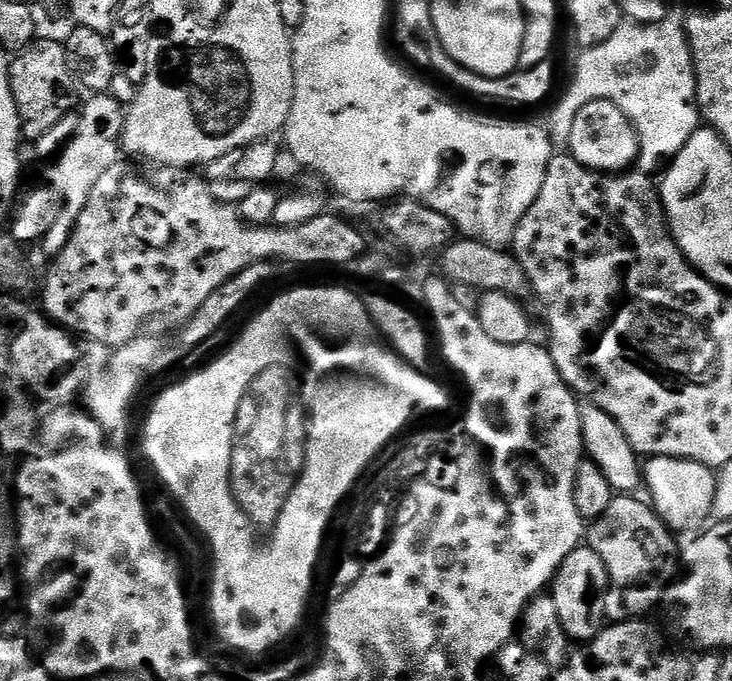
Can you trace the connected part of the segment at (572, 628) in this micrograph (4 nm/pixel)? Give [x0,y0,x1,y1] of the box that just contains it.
[550,546,608,642]

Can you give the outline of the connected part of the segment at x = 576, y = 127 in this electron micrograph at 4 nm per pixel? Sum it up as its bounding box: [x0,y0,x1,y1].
[566,100,640,174]

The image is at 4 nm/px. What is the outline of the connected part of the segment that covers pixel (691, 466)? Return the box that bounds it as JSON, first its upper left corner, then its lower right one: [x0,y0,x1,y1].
[642,456,716,533]

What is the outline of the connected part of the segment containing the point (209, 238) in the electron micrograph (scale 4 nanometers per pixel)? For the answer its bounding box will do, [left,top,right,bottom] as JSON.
[42,162,365,350]

